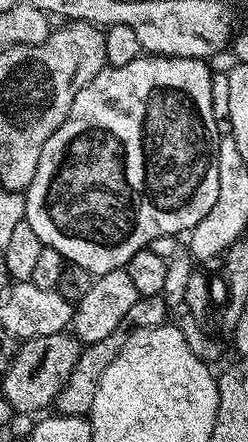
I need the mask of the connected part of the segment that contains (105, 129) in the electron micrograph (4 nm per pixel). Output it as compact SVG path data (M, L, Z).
M141 55L134 59L134 63L108 65L98 75L94 75L94 79L90 79L90 83L82 87L82 91L78 91L70 107L70 115L66 115L62 127L58 127L58 131L54 131L54 135L46 139L42 156L38 159L38 171L34 173L34 179L28 188L23 190L24 220L34 227L34 232L43 246L60 252L69 266L77 265L78 268L92 273L91 275L99 275L127 267L130 259L138 255L138 251L149 248L151 241L159 236L187 234L210 213L218 200L218 153L222 125L214 113L214 102L211 98L214 69L208 65L211 64L207 60L198 57Z

